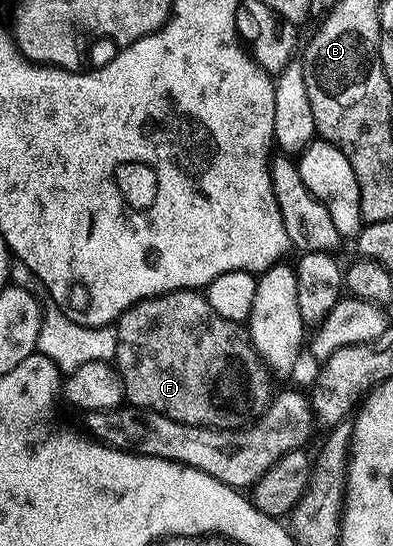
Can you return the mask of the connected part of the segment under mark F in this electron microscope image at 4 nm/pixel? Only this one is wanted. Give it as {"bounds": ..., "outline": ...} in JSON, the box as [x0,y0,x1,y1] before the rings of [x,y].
{"bounds":[113,290,272,430],"outline":[[[173,290],[167,294],[158,294],[155,298],[141,298],[134,306],[130,306],[121,314],[116,323],[118,343],[113,361],[116,363],[118,375],[122,378],[122,387],[126,393],[125,401],[129,405],[138,407],[139,410],[151,410],[157,414],[168,416],[180,424],[192,424],[193,426],[210,426],[213,430],[241,430],[249,426],[255,418],[259,418],[270,406],[272,389],[270,381],[272,375],[266,369],[258,353],[254,351],[254,345],[250,343],[250,331],[243,323],[224,320],[220,312],[212,312],[205,293],[198,290]]]}

